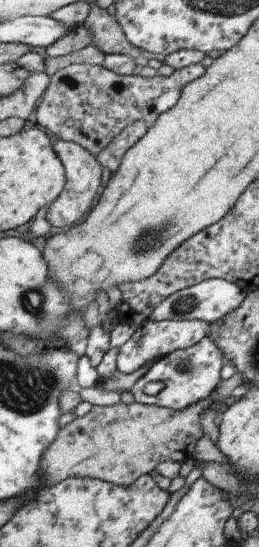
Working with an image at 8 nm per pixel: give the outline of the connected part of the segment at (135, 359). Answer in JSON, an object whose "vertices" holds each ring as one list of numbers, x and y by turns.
{"vertices":[[162,320,158,322,144,321,139,327,134,328,134,333,126,342,118,348,116,354,115,367,122,374,132,374,146,364,154,364,162,356,168,356,171,352,188,348,202,340,210,332,210,326,201,320,191,321,170,321]]}

